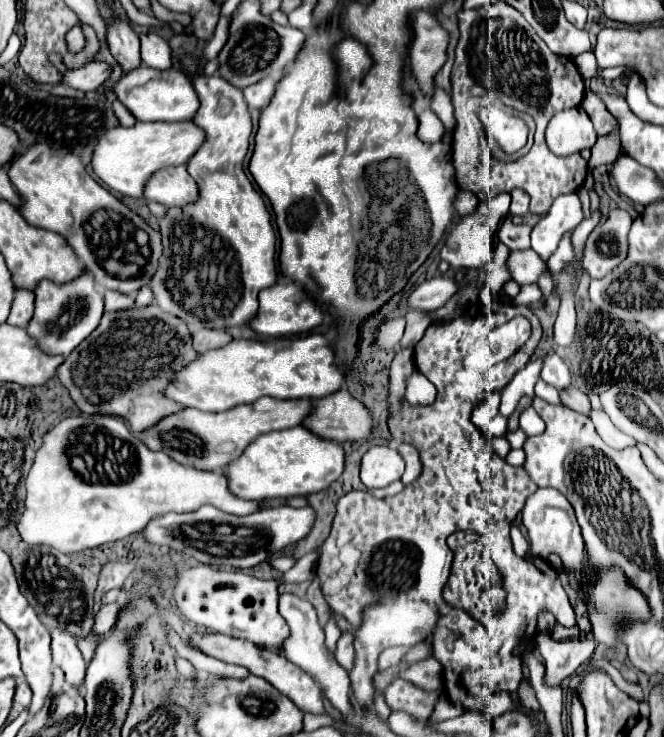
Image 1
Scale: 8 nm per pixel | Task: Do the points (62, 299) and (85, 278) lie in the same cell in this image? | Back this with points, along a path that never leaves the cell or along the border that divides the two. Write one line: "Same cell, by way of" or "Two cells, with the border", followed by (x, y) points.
Same cell, by way of (72, 290)

